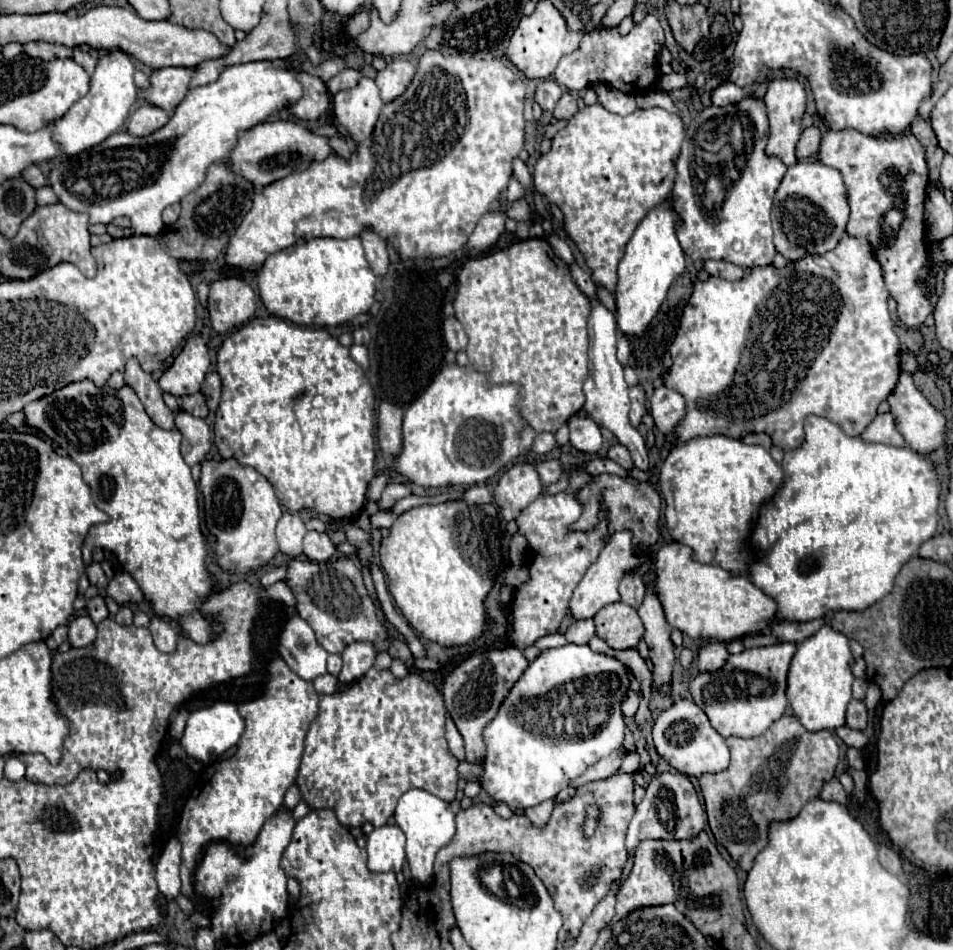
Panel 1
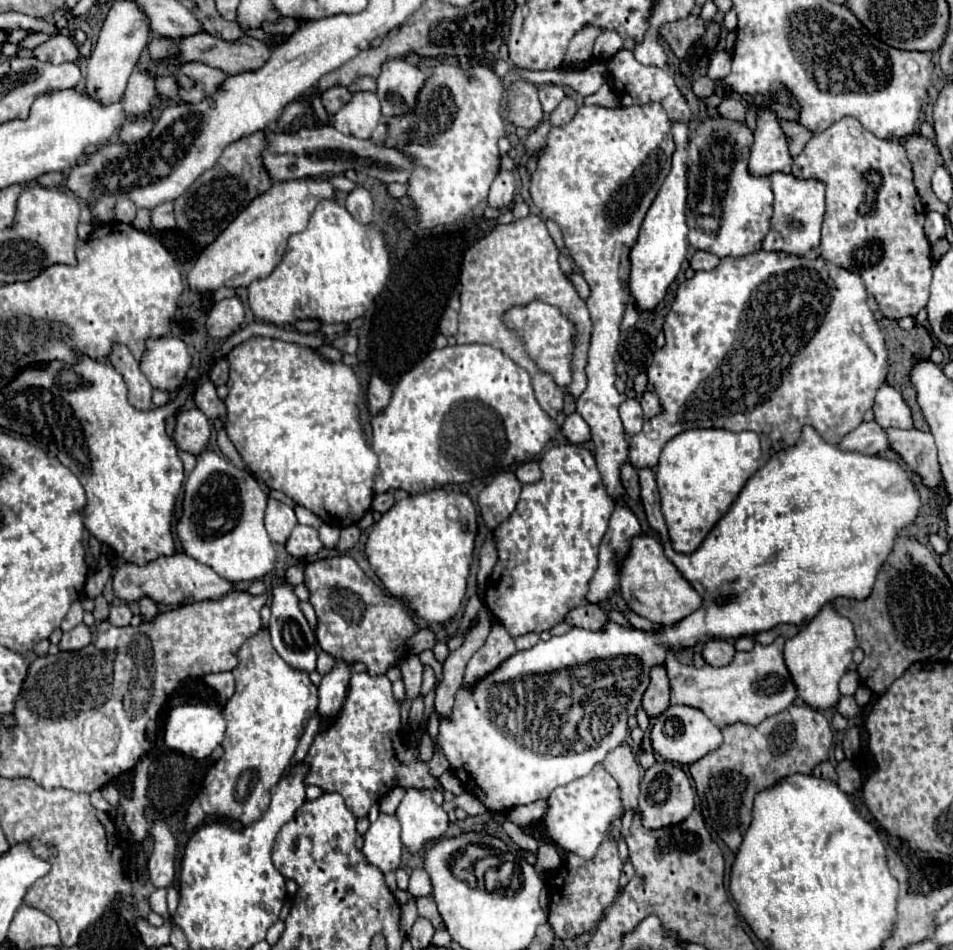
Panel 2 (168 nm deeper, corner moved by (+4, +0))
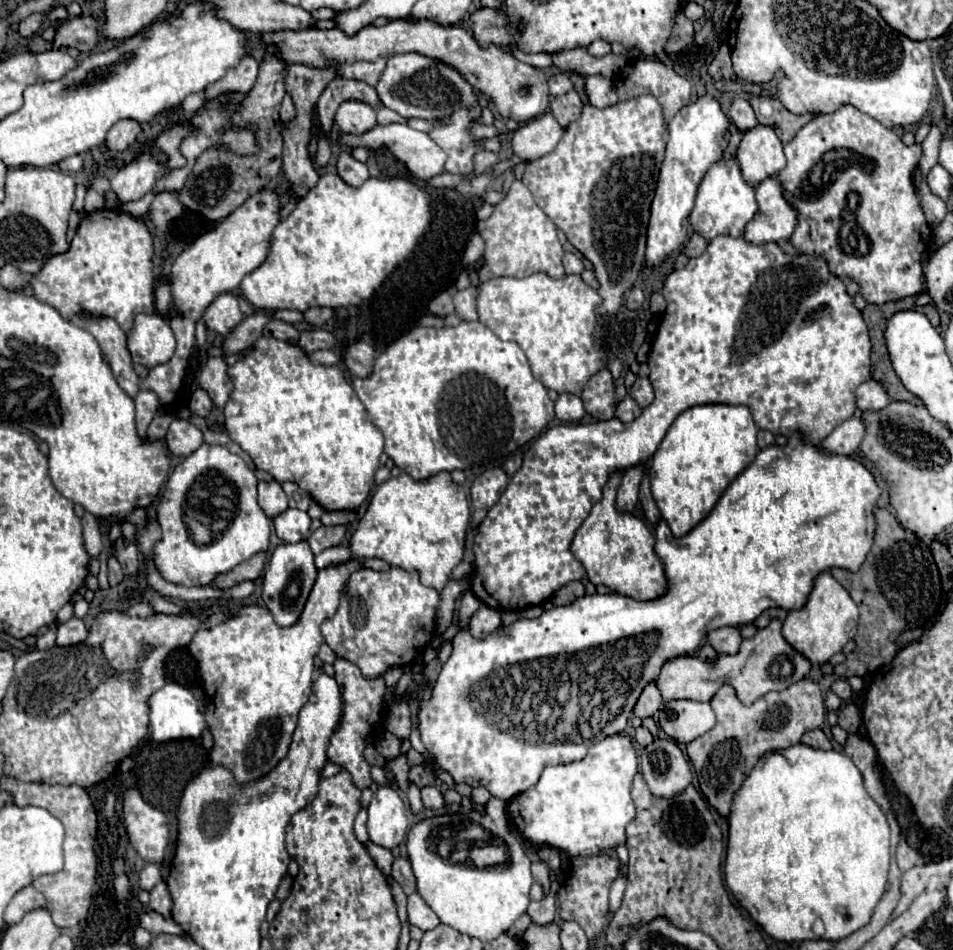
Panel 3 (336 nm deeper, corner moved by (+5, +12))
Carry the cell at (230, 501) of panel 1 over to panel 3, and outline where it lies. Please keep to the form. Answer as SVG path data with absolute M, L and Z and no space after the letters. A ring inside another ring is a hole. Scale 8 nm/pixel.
M202 443L178 463L166 481L158 505L162 541L154 547L154 563L160 575L170 583L206 587L214 575L230 571L256 553L266 553L272 521L256 501L256 487L258 479L244 459L220 445Z

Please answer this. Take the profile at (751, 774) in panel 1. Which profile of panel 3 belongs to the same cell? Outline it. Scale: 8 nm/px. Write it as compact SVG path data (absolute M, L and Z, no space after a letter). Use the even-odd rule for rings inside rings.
M802 679L784 691L768 693L754 701L750 707L742 705L734 689L724 685L710 705L718 717L718 723L714 725L714 729L688 743L688 757L696 769L696 777L704 797L722 817L730 815L734 795L742 787L744 777L750 775L754 765L766 753L798 745L804 733L822 729L826 721L826 705L822 693L810 679ZM726 749L730 749L730 759Z

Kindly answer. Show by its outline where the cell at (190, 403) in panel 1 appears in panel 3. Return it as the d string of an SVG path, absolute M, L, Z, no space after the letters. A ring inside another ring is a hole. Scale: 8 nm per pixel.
M210 357L200 373L200 387L210 395L214 407L224 409L232 393L232 381L226 373L226 361L222 357Z

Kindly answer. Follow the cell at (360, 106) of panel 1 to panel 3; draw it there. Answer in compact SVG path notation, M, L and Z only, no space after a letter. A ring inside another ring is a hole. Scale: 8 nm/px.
M344 101L336 111L334 123L346 133L364 133L376 125L376 109L364 101Z

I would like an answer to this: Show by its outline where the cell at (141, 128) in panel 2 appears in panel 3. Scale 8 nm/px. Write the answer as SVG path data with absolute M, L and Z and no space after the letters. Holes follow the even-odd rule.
M120 119L110 131L108 131L108 137L106 137L106 145L112 149L112 151L124 151L126 147L130 147L138 133L140 133L140 123L138 121L132 121L132 119Z

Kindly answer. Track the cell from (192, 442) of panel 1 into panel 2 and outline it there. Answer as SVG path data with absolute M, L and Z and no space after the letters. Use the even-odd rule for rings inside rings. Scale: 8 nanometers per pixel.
M193 407L179 413L173 439L183 451L191 451L193 455L199 455L205 443L209 441L209 435L211 435L211 427L205 413L201 413L201 409Z

